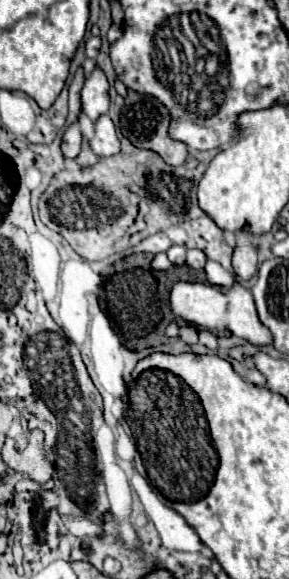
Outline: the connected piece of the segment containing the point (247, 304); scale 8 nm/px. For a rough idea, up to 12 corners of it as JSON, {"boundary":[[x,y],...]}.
{"boundary":[[176,282],[170,304],[198,330],[272,346],[252,292]]}

